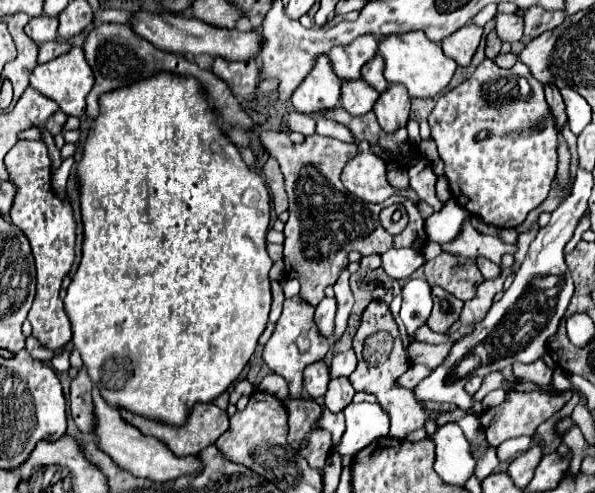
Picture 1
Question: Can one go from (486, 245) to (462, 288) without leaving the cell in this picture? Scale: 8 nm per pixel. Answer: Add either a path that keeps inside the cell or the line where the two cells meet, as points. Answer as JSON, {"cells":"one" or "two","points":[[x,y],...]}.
{"cells":"two","points":[[443,252],[452,255],[457,255],[461,258],[476,259]]}

